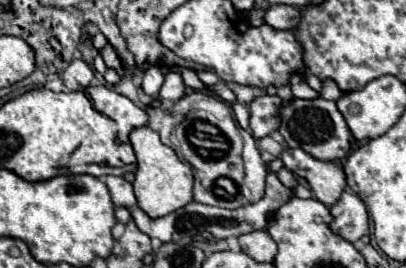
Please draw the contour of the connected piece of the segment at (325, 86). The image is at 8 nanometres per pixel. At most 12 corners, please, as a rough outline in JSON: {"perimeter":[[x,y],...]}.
{"perimeter":[[322,80],[320,96],[326,100],[338,100],[342,90],[334,80]]}

